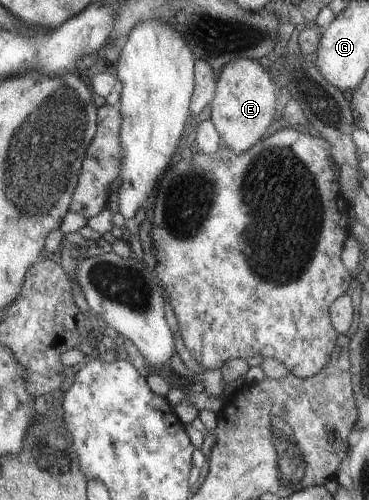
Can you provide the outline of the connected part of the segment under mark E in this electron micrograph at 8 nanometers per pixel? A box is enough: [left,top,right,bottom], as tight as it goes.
[209,59,276,154]

